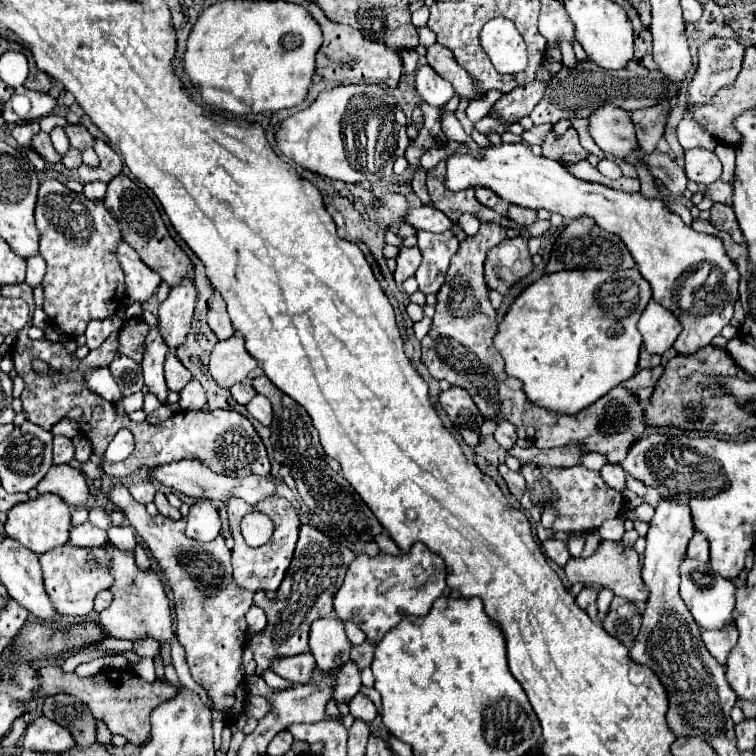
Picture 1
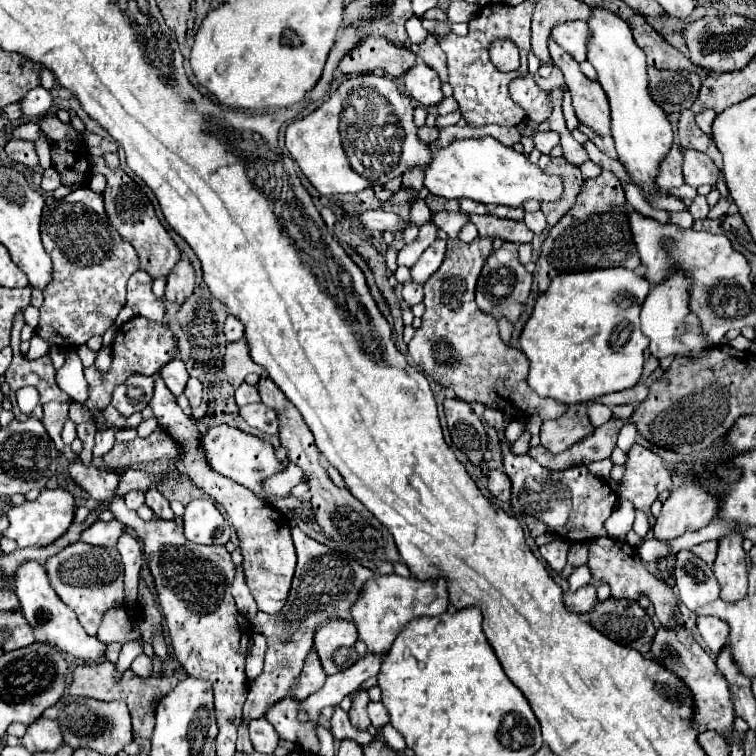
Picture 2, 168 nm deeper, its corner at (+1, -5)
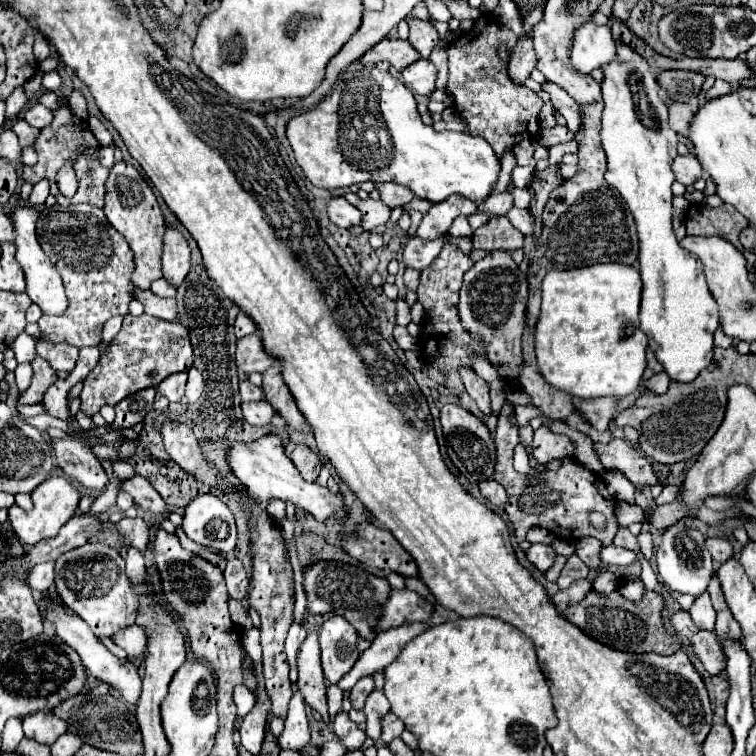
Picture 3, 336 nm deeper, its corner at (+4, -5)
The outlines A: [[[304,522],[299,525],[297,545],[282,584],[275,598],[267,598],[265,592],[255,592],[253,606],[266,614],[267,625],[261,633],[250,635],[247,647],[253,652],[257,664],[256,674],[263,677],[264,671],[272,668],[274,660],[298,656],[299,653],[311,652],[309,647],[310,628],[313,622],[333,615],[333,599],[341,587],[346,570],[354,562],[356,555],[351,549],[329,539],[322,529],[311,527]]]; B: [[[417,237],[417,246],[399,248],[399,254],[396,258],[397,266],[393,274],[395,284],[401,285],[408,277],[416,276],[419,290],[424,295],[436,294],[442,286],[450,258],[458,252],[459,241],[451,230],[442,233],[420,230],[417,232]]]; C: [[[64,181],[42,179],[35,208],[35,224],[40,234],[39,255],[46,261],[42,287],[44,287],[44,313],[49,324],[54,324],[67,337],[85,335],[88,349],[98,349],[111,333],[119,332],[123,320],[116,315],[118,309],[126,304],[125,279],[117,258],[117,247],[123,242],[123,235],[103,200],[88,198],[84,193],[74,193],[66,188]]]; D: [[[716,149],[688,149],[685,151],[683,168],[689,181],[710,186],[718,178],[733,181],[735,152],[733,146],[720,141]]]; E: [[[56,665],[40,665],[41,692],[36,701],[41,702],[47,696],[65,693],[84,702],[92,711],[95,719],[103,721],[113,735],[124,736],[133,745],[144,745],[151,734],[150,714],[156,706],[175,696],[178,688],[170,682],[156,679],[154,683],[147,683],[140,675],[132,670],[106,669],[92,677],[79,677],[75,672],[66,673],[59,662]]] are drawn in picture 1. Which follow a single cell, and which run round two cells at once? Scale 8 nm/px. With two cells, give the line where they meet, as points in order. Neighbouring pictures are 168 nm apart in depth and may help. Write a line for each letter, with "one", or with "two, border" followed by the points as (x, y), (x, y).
A: one
B: two, border (417, 245), (422, 258), (415, 270), (415, 275)
C: two, border (115, 314), (111, 314), (103, 319), (93, 319), (86, 326), (84, 334)
D: two, border (713, 150), (721, 163), (721, 177)
E: one

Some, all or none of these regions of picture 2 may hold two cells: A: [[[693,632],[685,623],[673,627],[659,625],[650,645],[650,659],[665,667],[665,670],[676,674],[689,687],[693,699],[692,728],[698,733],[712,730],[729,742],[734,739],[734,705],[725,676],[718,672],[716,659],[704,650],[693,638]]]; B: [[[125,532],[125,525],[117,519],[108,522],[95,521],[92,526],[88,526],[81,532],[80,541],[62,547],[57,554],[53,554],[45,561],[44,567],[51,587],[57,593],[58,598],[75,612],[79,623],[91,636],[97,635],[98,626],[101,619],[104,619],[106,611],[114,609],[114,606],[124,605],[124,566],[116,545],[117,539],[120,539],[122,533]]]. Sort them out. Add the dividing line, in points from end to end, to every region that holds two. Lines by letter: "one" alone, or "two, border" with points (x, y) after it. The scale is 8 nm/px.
A: one
B: two, border (80, 541), (97, 546), (115, 547)

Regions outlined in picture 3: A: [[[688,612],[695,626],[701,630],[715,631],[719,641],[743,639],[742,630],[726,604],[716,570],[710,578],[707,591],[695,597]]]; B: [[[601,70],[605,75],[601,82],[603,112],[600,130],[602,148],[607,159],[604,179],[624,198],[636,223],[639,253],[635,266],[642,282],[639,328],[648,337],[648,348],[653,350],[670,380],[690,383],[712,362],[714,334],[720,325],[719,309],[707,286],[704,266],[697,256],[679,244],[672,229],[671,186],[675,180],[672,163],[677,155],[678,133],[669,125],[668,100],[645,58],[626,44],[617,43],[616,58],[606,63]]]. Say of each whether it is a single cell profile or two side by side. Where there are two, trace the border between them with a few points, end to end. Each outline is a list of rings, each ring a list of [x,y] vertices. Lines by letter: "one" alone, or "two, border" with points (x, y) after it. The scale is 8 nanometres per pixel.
A: two, border (706, 591), (715, 612), (715, 630)
B: one

